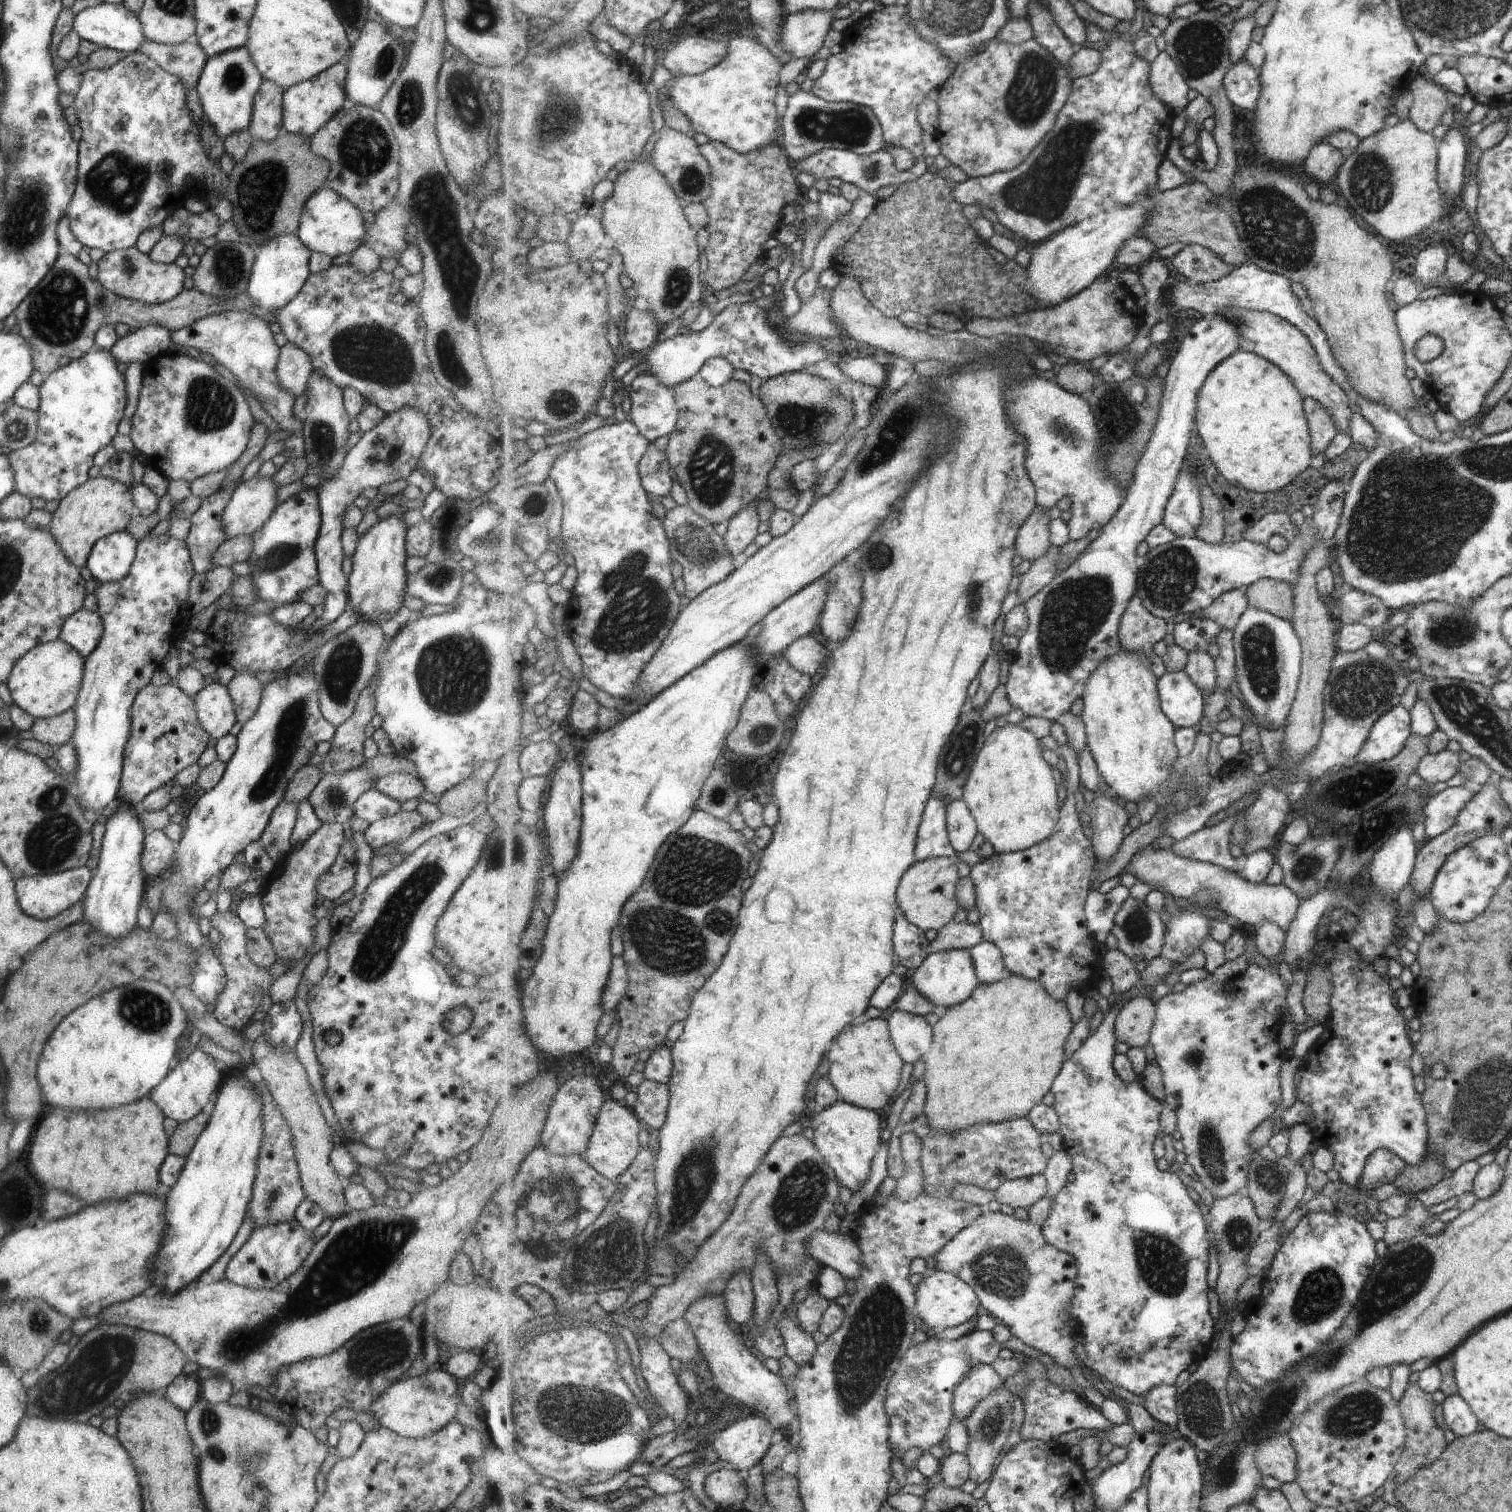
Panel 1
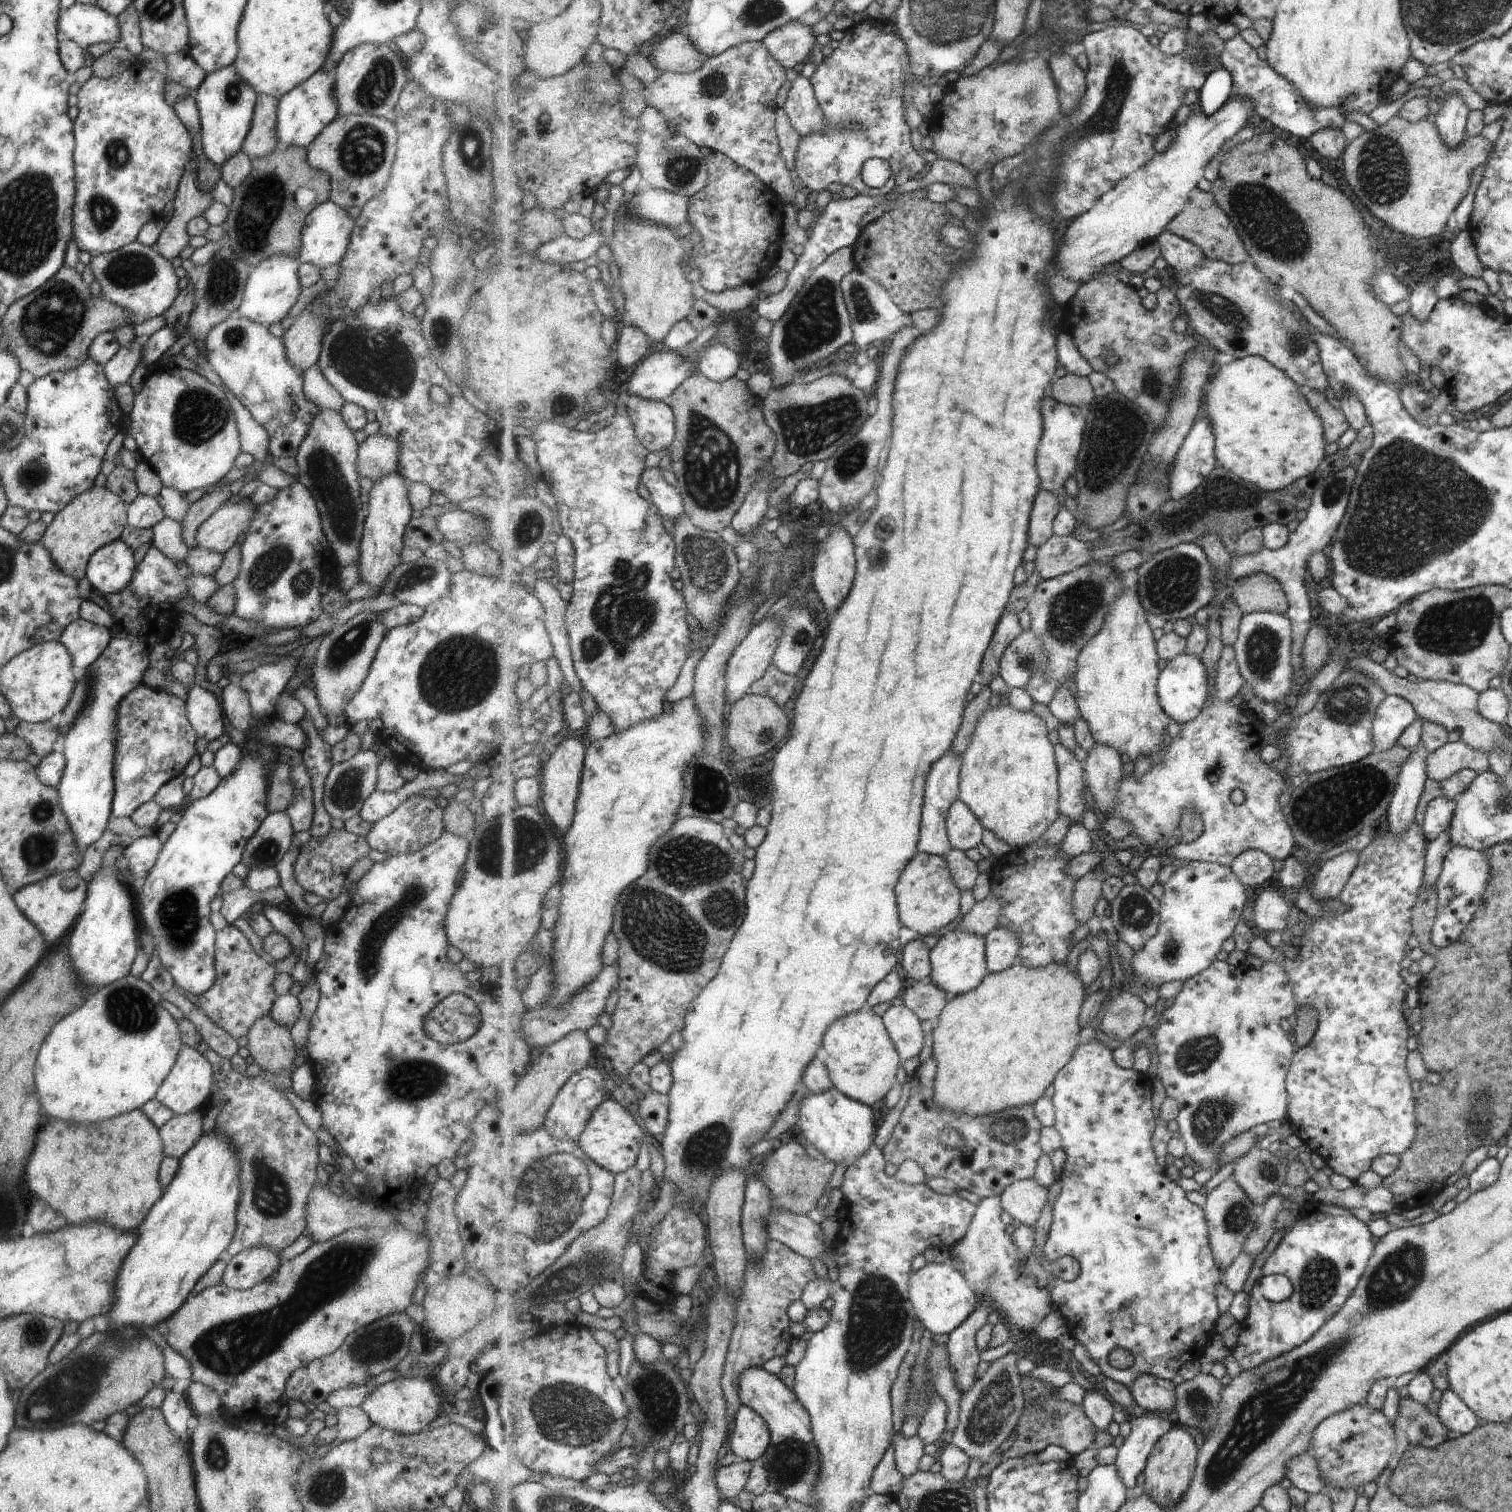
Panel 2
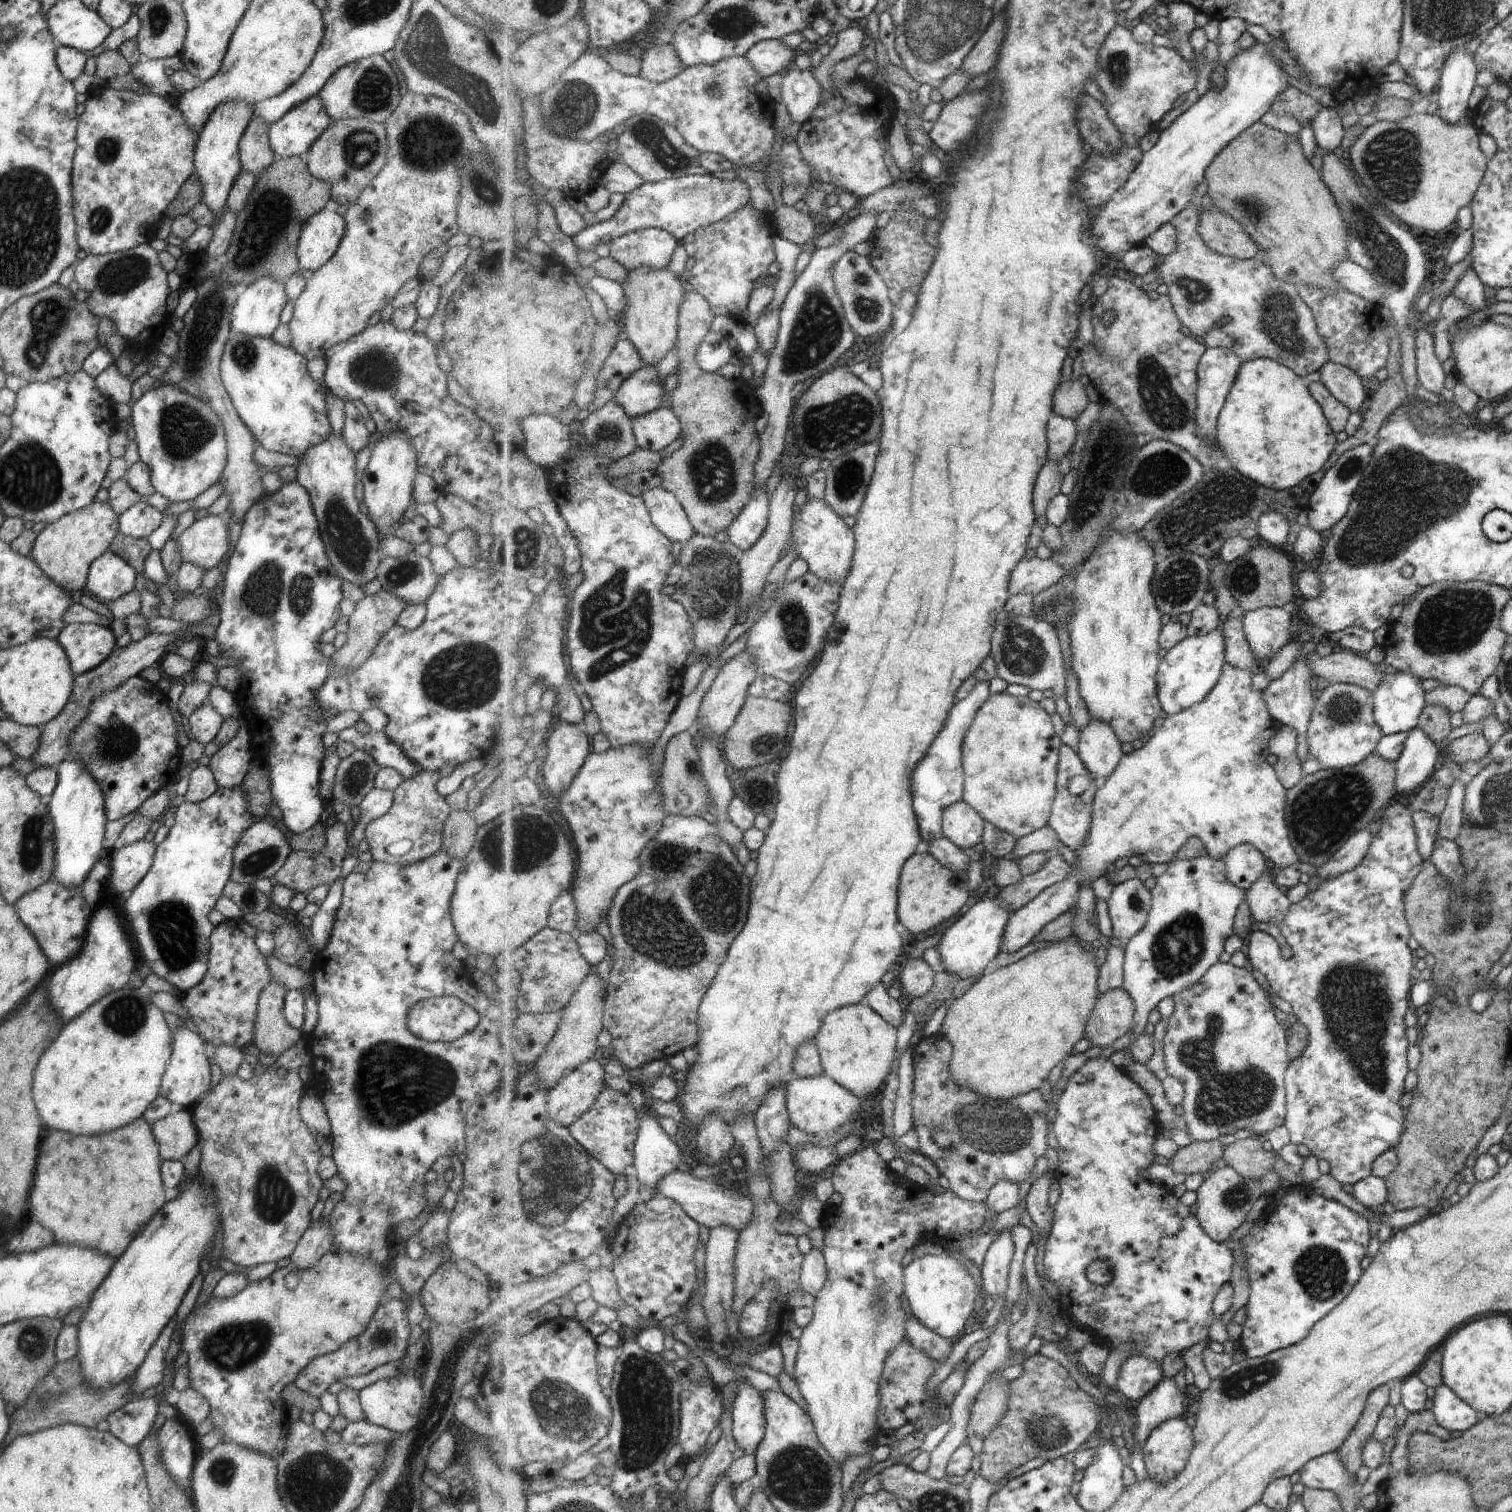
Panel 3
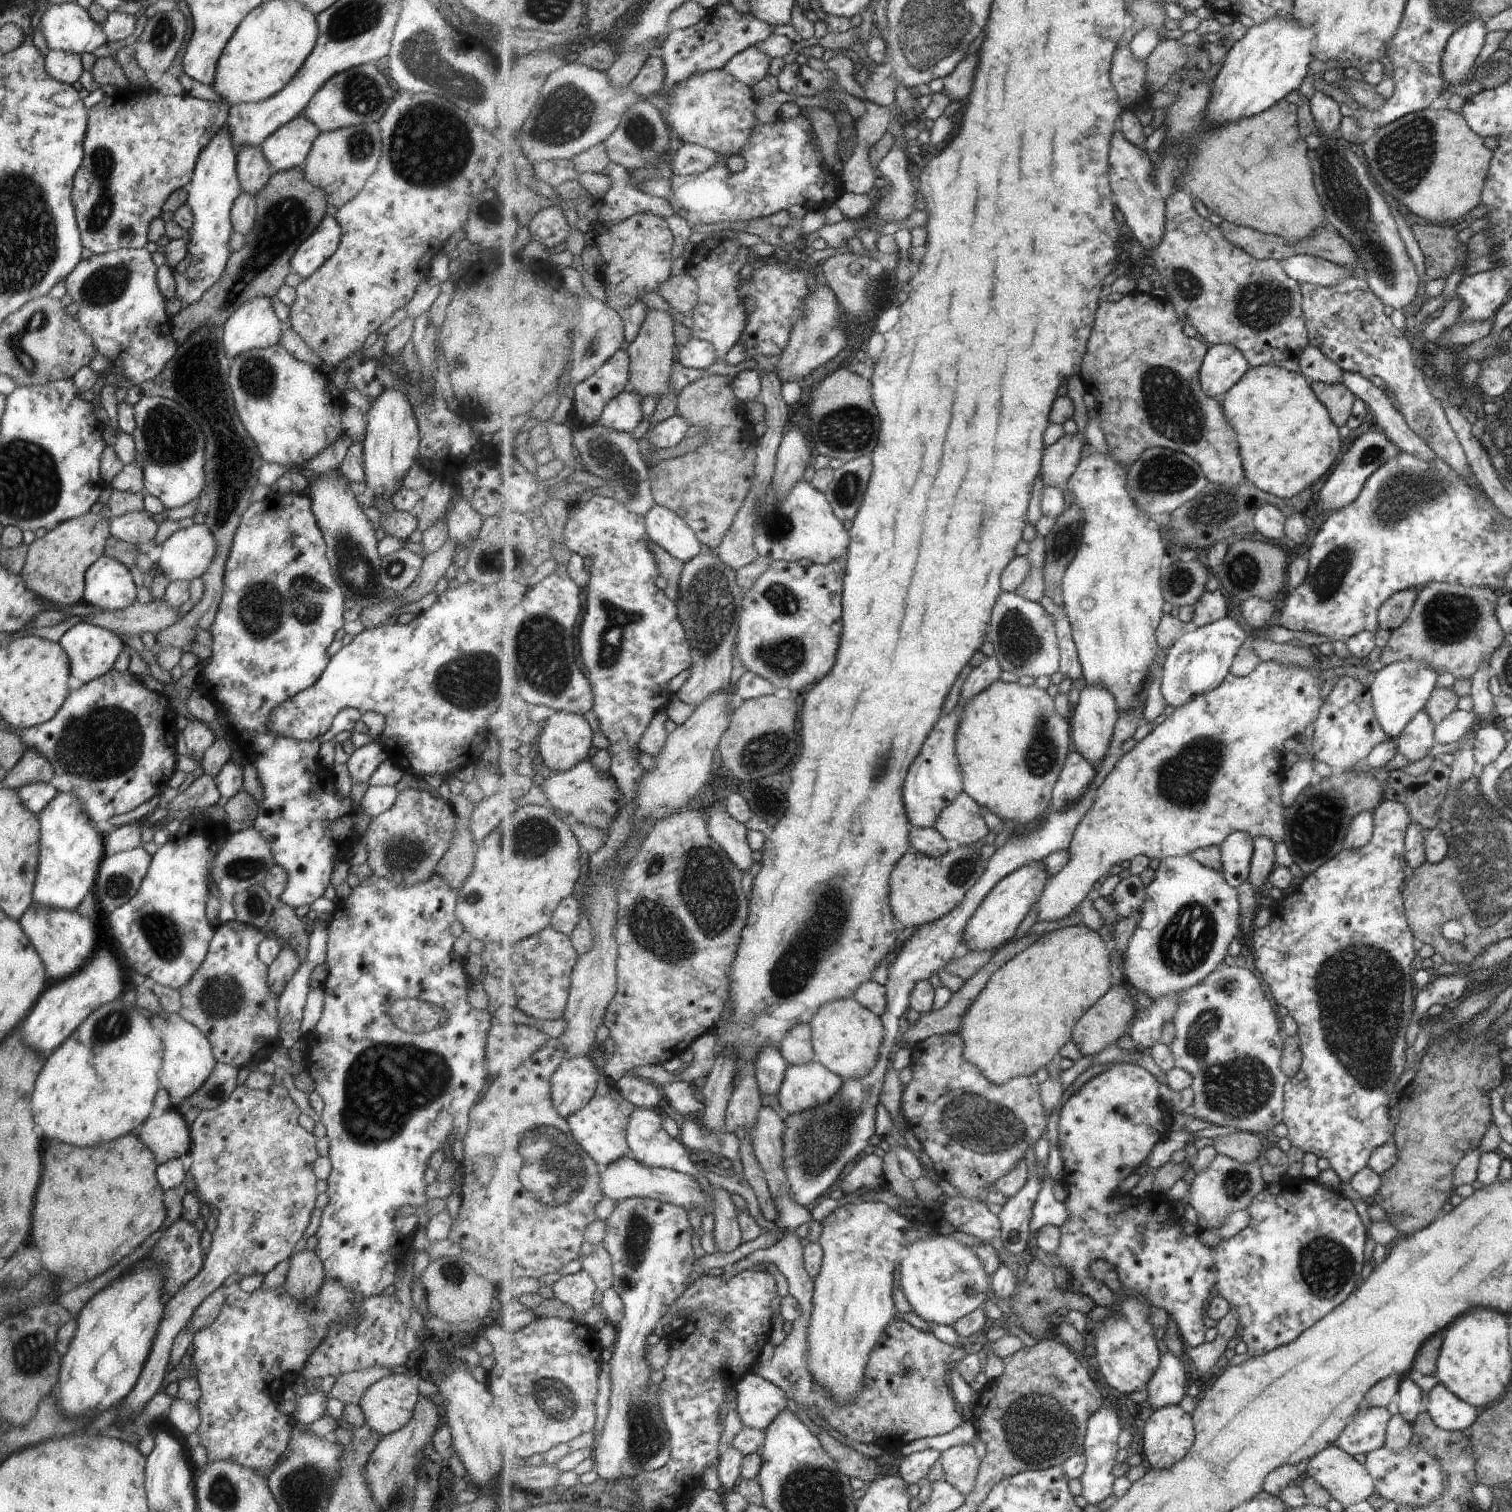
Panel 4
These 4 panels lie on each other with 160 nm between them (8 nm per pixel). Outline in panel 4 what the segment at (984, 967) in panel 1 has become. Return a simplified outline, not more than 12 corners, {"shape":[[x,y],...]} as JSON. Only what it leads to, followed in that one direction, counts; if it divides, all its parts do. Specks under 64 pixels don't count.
{"shape":[[1263,661],[1177,707],[1096,790],[1040,894],[1241,831],[1284,842],[1285,740],[1319,669]]}

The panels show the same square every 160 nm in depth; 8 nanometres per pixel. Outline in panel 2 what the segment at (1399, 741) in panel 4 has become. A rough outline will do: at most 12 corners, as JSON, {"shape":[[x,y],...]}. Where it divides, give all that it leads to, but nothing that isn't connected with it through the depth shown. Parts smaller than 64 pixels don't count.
{"shape":[[1420,745],[1399,766],[1385,818],[1391,834],[1414,822],[1426,780]]}

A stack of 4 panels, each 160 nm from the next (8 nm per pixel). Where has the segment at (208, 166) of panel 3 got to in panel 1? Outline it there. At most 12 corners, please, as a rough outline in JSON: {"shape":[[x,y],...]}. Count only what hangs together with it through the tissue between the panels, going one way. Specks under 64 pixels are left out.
{"shape":[[246,46],[205,59],[195,90],[223,140],[262,81]]}

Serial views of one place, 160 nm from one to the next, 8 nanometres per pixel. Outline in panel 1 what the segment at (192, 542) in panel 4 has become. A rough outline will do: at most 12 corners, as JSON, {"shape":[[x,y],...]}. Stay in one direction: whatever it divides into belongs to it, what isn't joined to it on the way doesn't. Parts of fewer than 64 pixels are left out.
{"shape":[[258,473],[241,481],[220,514],[226,538],[255,532],[278,505]]}

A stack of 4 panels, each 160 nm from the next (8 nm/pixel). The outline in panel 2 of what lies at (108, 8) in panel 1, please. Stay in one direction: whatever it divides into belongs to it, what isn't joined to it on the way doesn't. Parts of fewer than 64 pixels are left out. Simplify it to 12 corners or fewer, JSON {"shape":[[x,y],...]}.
{"shape":[[75,2],[55,24],[81,49],[119,41],[117,18]]}

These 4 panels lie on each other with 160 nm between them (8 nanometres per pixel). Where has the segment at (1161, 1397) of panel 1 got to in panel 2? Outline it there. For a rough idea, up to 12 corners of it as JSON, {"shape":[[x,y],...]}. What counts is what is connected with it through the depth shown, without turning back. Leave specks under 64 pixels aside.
{"shape":[[1141,1374],[1129,1392],[1140,1411],[1174,1413],[1175,1384]]}

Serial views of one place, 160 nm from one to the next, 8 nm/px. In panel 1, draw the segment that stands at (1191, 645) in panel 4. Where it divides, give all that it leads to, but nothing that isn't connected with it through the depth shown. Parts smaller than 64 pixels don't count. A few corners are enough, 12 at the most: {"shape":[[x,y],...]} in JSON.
{"shape":[[1187,671],[1158,682],[1164,713],[1177,729],[1198,727],[1203,692]]}

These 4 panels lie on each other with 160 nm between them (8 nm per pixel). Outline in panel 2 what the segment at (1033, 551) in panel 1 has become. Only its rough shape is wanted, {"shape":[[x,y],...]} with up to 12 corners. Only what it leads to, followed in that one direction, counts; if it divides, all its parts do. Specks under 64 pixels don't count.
{"shape":[[1040,488],[1029,524],[1029,545],[1054,536],[1055,492]]}

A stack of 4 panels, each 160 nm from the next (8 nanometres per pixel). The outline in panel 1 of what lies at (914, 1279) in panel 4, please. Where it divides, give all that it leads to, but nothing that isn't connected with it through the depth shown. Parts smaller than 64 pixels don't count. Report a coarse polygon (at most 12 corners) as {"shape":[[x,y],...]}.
{"shape":[[941,1269],[916,1287],[925,1327],[961,1331],[982,1313],[976,1290]]}

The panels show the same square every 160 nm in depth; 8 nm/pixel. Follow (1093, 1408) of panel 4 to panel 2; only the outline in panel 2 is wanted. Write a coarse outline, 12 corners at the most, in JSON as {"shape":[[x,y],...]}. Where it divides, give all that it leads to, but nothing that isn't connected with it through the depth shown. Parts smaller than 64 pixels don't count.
{"shape":[[1022,1378],[1025,1409],[1001,1462],[1051,1445],[1077,1456],[1098,1430],[1081,1403]]}

